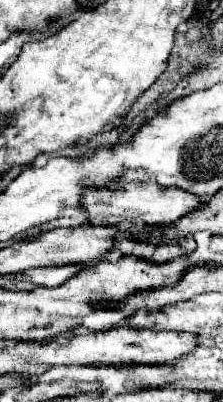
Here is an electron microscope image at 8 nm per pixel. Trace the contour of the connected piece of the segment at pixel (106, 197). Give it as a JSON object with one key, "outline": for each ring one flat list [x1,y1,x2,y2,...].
{"outline":[[125,173,117,183,105,189,87,189,83,195,83,207,89,213,91,223,99,223,107,215,123,215,127,219,139,219,149,225,171,225,191,209,201,203,199,197,183,193,179,189,161,189,153,177,145,177,143,173]]}

